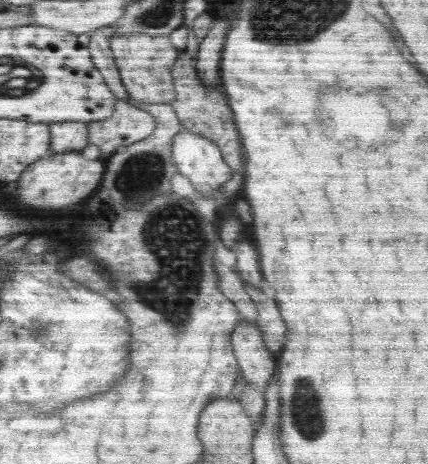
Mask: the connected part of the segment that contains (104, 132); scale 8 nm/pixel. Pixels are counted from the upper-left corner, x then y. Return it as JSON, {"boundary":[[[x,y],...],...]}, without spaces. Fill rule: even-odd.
{"boundary":[[[117,100],[114,113],[105,121],[91,121],[87,124],[91,145],[99,148],[100,158],[107,160],[116,153],[117,147],[138,143],[149,137],[157,127],[153,115],[142,111],[129,102]]]}

